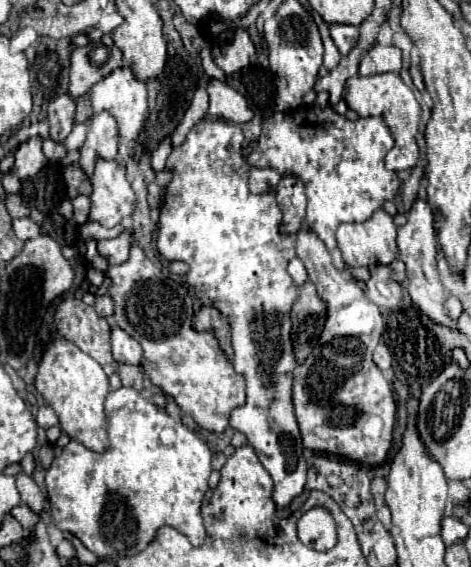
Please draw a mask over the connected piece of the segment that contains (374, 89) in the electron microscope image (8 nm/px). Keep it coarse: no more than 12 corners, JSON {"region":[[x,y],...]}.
{"region":[[398,73],[346,81],[358,117],[390,127],[390,171],[418,161],[420,105]]}

